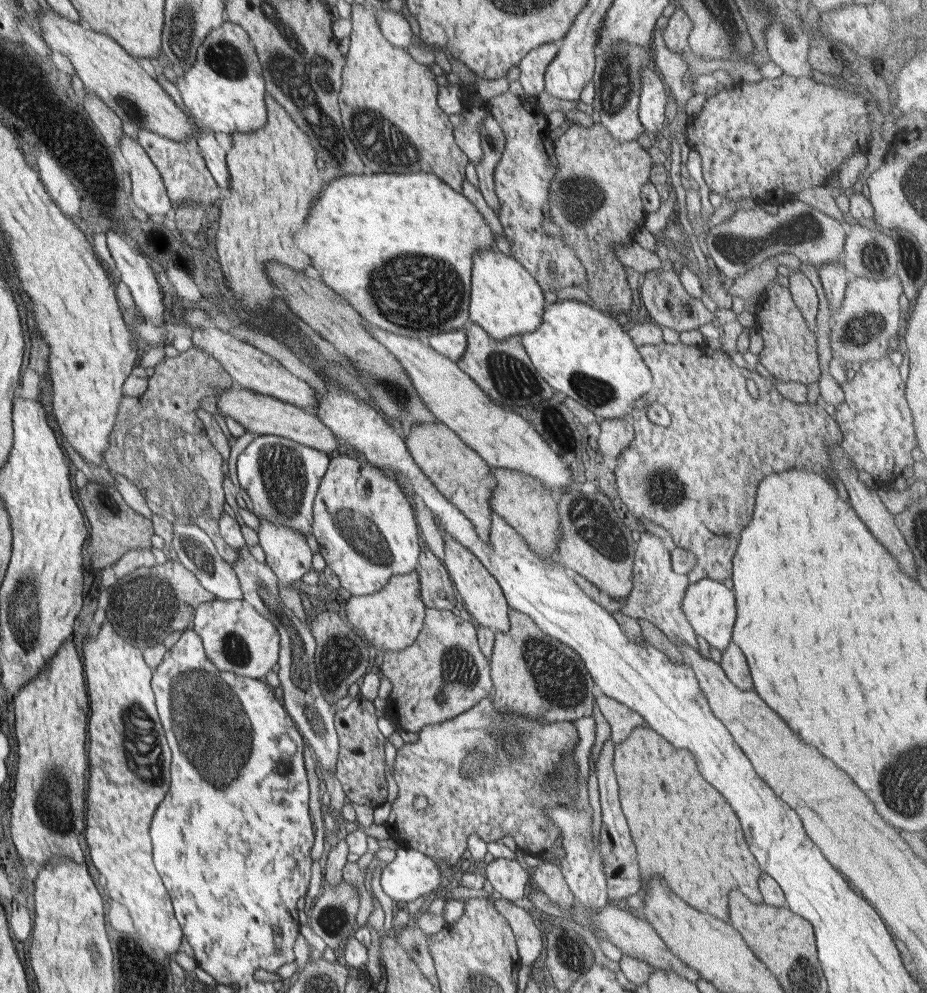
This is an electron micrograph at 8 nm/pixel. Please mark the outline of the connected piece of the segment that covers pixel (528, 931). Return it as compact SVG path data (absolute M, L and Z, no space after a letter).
M494 898L487 900L491 900L510 924L521 964L531 966L538 964L542 957L540 953L544 944L542 943L542 934L538 930L538 926L534 924L529 912L507 900L495 900Z

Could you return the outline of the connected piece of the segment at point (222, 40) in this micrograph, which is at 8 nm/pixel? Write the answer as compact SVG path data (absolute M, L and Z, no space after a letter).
M230 21L222 22L198 48L192 69L175 82L191 116L214 132L251 133L267 123L265 80L249 40L240 26Z

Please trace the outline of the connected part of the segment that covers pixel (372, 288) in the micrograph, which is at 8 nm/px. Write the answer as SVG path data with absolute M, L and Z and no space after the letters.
M431 173L416 174L362 174L362 176L340 176L326 184L326 188L320 192L320 196L312 202L310 214L306 217L303 227L294 233L294 244L311 259L311 264L318 268L323 282L338 295L343 296L352 308L361 314L363 320L374 327L384 328L388 332L396 332L402 336L422 338L444 332L452 332L457 328L466 326L469 320L469 300L471 295L471 268L472 257L480 249L492 249L495 247L495 235L483 219L476 206L462 195L456 192L449 184Z

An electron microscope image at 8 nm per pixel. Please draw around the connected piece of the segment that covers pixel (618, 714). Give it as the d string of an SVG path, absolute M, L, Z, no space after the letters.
M596 684L592 688L592 693L597 707L611 726L611 737L616 745L624 742L635 728L648 726L640 713L606 696Z

